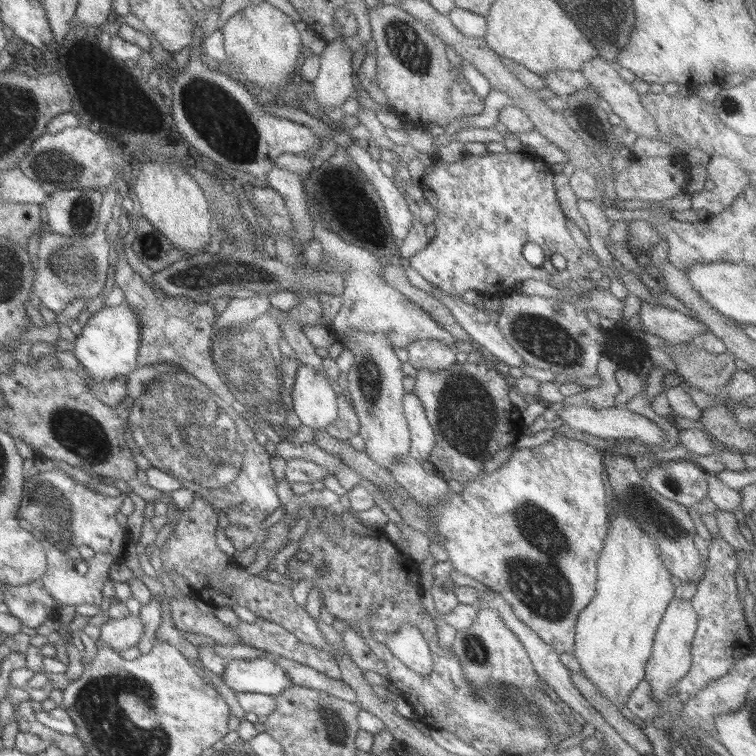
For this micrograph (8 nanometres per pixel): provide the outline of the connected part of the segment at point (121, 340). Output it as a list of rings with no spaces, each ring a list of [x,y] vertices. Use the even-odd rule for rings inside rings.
[[[126,304],[103,306],[91,315],[80,333],[72,340],[75,358],[88,376],[106,381],[119,375],[128,375],[139,364],[136,362],[139,344],[139,323],[136,312]]]

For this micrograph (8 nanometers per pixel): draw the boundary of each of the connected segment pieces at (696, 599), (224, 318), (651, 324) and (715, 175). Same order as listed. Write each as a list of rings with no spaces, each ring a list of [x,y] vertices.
[[[713,539],[708,543],[707,565],[696,584],[696,592],[688,600],[696,616],[696,628],[691,642],[691,663],[687,674],[678,681],[676,694],[683,704],[698,690],[727,673],[735,662],[752,652],[754,641],[750,628],[743,617],[743,607],[737,600],[734,580],[737,560],[723,539]]]
[[[254,293],[249,298],[230,297],[225,309],[214,322],[213,330],[232,327],[266,312],[270,307],[268,293]]]
[[[642,301],[638,314],[643,326],[641,331],[655,334],[664,342],[690,342],[694,336],[708,332],[705,325],[693,317],[649,302]]]
[[[712,156],[705,170],[707,170],[706,179],[715,186],[713,190],[691,194],[690,208],[705,210],[710,216],[723,211],[737,195],[743,192],[749,184],[749,176],[747,172],[741,170],[737,162],[721,156]]]

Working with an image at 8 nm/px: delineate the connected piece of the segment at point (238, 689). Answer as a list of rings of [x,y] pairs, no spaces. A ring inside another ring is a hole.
[[[272,658],[230,659],[219,678],[236,693],[252,692],[275,696],[292,684],[283,670],[272,663]]]

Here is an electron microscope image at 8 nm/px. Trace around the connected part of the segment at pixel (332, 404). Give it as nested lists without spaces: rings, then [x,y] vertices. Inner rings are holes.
[[[300,364],[297,367],[289,396],[291,409],[303,426],[325,430],[337,416],[337,396],[330,382],[311,366]]]

